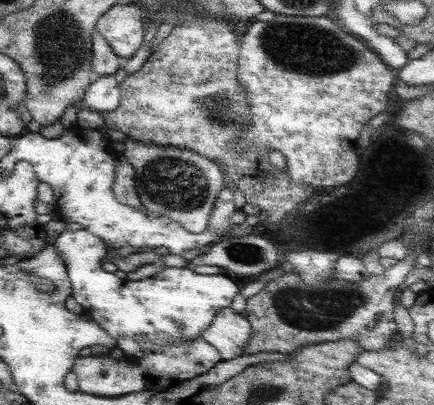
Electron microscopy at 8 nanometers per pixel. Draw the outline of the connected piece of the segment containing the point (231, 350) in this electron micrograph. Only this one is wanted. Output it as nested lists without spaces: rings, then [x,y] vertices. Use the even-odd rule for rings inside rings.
[[[226,307],[216,313],[212,324],[201,334],[201,339],[215,346],[221,360],[227,361],[243,354],[252,333],[247,317]]]

